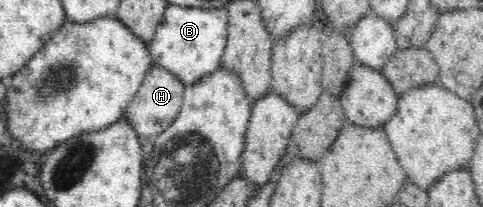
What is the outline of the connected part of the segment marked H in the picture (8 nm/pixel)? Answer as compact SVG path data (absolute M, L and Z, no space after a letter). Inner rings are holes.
M153 64L148 69L144 82L141 84L138 92L125 108L124 118L136 129L138 138L140 136L154 138L168 129L178 116L182 108L184 91L184 83L176 78L176 75L172 75L172 73L169 73L166 69L160 67L160 65Z

